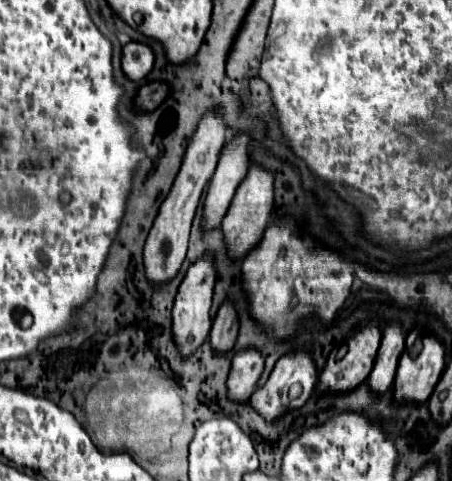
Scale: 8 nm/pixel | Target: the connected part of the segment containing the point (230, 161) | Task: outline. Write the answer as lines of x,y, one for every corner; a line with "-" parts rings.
236,136
220,152
220,160
204,200
204,214
202,214
204,232
222,226
222,218
228,212
232,194
236,194
236,186
244,180
244,174
248,172
248,158
250,158
250,148
246,136

